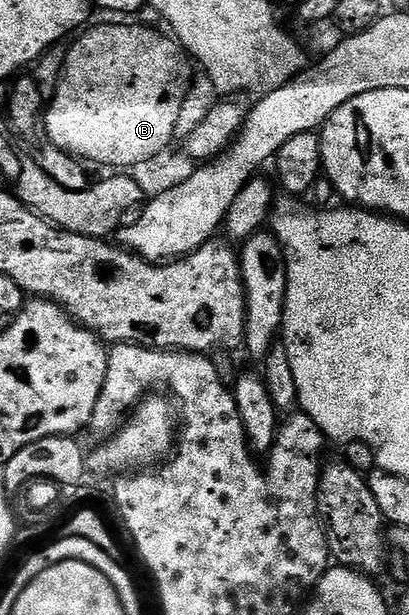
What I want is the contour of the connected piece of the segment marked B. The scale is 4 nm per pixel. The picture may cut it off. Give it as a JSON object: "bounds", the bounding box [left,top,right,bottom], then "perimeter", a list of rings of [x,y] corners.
{"bounds":[42,25,186,168],"perimeter":[[[135,25],[85,29],[64,58],[60,83],[50,94],[50,101],[42,114],[42,130],[48,133],[51,145],[77,160],[88,164],[97,162],[100,166],[131,168],[165,153],[171,147],[168,145],[172,137],[177,137],[176,121],[180,118],[180,103],[186,94],[180,91],[176,58],[162,35],[155,34],[147,25]]]}

